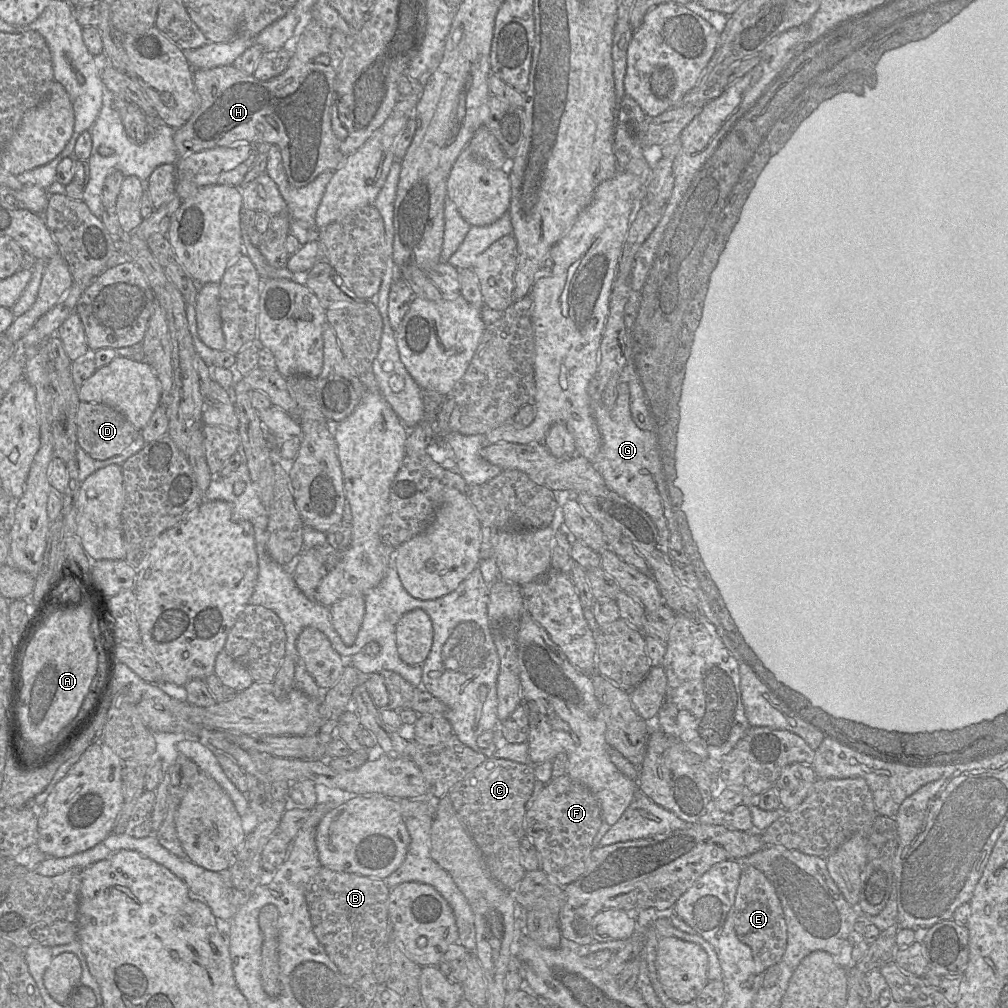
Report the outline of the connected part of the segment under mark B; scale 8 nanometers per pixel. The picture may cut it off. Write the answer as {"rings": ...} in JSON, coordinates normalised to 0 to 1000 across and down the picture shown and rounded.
{"rings":[[[319,859],[304,879],[303,892],[310,923],[345,979],[369,965],[375,943],[386,934],[386,884],[381,873]]]}

